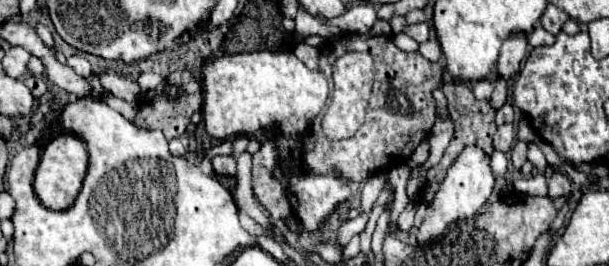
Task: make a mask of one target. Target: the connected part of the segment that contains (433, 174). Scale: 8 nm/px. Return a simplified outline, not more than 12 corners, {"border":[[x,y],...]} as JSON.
{"border":[[460,81],[442,85],[454,137],[426,173],[420,199],[434,199],[448,167],[464,147],[492,155],[496,133],[488,101]]}

